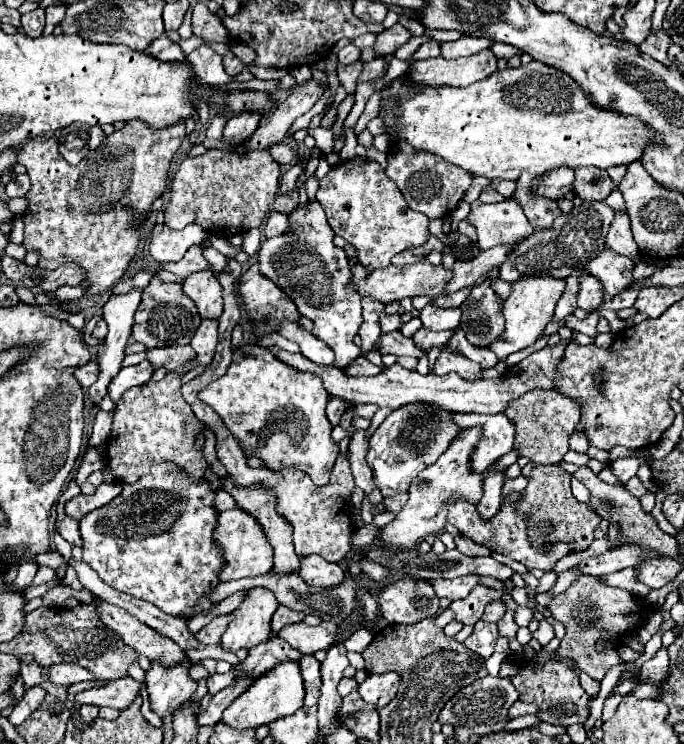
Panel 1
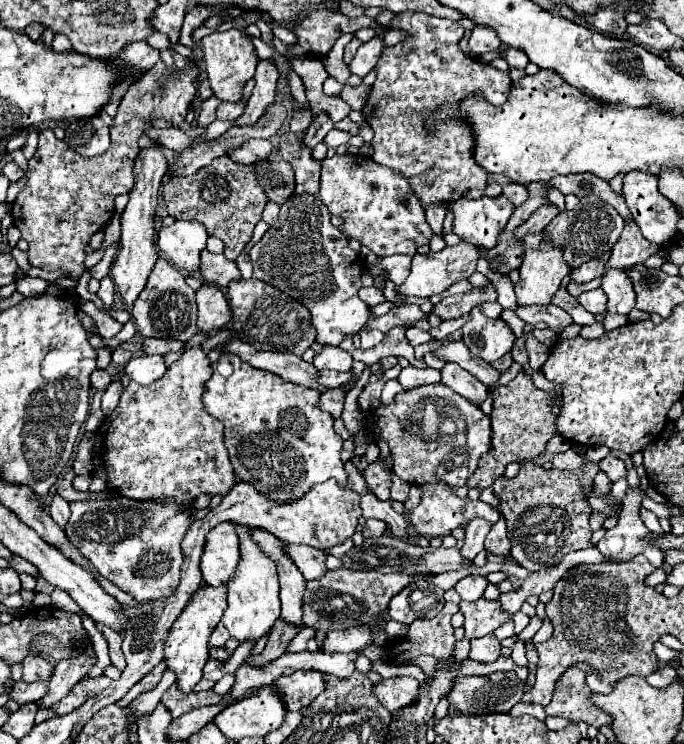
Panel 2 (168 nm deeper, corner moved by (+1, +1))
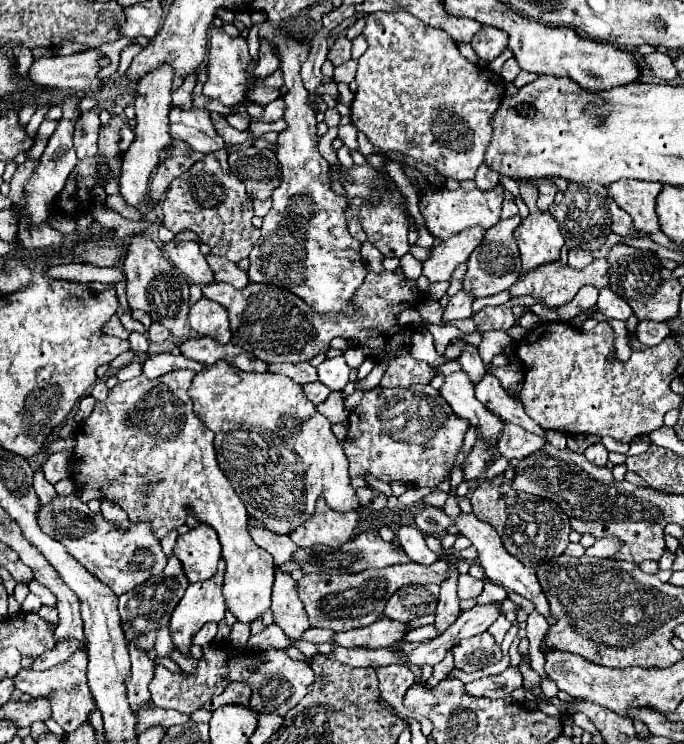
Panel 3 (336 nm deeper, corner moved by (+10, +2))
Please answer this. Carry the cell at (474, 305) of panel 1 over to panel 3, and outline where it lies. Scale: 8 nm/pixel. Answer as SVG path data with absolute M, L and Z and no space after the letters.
M461 339L463 341L463 353L461 353L461 357L459 357L459 363L461 363L461 369L471 377L471 381L473 383L477 383L483 375L485 375L485 363L483 363L483 359L479 357L479 349L475 347L475 345L471 345L471 343L467 343L465 339Z

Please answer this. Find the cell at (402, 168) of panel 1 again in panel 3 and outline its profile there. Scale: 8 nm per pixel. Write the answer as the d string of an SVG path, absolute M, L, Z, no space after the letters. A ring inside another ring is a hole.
M377 11L373 15L367 15L367 25L365 25L365 31L363 35L367 37L367 51L359 57L359 67L357 67L357 77L355 81L359 83L357 87L357 93L355 93L355 99L351 103L351 121L357 129L361 129L367 139L371 141L371 145L375 145L377 151L381 153L389 153L389 151L395 151L395 153L401 153L401 155L407 155L415 161L421 161L429 167L433 167L439 175L443 175L445 179L455 179L455 181L473 181L475 173L477 173L477 167L483 163L483 153L485 153L485 145L489 145L489 117L493 117L497 105L501 103L503 99L503 93L505 93L505 85L503 85L503 79L493 73L491 69L487 67L479 67L475 63L469 63L457 49L453 37L449 33L445 33L443 29L437 29L437 27L431 27L431 25L425 25L421 19L405 13L405 11L393 11L393 13L385 13L385 11ZM439 113L449 113L451 117L447 117L445 121L439 119Z

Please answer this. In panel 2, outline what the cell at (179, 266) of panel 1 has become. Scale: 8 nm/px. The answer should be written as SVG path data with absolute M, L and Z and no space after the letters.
M208 250L200 256L200 276L214 286L228 286L232 280L240 280L240 270L236 262L228 260L224 254L212 254Z

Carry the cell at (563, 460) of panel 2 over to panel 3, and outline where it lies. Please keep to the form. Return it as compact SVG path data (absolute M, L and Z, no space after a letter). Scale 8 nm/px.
M507 425L501 433L497 451L505 459L525 459L535 451L541 451L545 445L547 441L541 441L541 435L529 433L519 425Z

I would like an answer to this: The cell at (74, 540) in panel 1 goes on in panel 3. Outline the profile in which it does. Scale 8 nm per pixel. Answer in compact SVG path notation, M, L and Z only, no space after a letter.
M37 471L37 473L35 473L35 483L33 483L33 487L35 487L37 495L39 495L41 505L49 505L49 503L51 503L51 501L57 497L55 487L53 487L53 485L49 485L49 483L45 481L43 471Z

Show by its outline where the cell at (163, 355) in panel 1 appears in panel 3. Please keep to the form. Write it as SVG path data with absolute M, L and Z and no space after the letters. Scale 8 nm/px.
M153 323L153 325L149 327L149 331L147 331L147 339L153 341L153 343L163 343L165 339L169 339L169 331L167 331L165 327Z

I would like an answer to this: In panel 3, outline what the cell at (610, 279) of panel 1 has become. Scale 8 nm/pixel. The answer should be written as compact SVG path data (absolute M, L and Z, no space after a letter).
M603 287L599 289L599 301L597 301L597 309L605 315L605 317L613 317L613 319L621 319L621 321L627 321L633 311L631 307L611 291L611 287Z

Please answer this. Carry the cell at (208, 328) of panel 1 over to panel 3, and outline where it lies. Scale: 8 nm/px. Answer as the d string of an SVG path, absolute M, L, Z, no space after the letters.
M177 369L177 371L171 371L171 373L167 373L163 377L157 377L157 379L147 379L147 377L139 375L135 379L117 383L113 389L109 389L109 395L107 395L105 401L95 403L95 409L89 415L89 419L83 425L77 427L77 431L75 431L77 445L75 445L75 451L73 451L73 467L69 467L69 469L71 469L71 477L77 481L77 493L79 493L81 501L87 503L89 499L111 499L111 501L115 501L115 503L121 505L121 509L129 515L131 521L151 521L157 537L163 537L171 529L181 527L185 523L185 509L191 507L193 513L195 513L195 517L201 523L209 523L217 531L217 535L219 535L219 541L221 541L221 547L223 547L223 561L227 565L225 579L223 579L223 597L225 597L227 609L235 615L235 619L239 623L253 623L255 619L261 619L261 615L271 607L271 587L273 587L273 569L275 569L275 565L273 565L273 557L269 553L265 553L265 549L257 547L255 541L249 537L245 505L241 503L241 499L237 497L237 493L229 485L229 479L223 477L223 473L221 473L221 469L217 465L217 457L215 457L215 449L213 449L213 433L205 427L205 423L201 421L201 417L193 411L193 401L189 397L189 387L191 387L193 377L195 377L195 373L191 369Z

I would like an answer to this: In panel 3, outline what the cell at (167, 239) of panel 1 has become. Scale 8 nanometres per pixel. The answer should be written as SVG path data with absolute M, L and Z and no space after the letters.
M169 241L163 243L163 251L167 257L173 261L175 267L179 267L191 283L197 285L207 285L213 281L213 271L209 269L203 253L199 251L197 241Z

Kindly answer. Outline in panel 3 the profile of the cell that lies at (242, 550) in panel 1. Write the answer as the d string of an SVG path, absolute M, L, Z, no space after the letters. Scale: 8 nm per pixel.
M199 523L195 529L177 539L175 553L179 555L179 561L183 563L185 575L191 583L211 579L221 559L221 543L217 531L211 525Z

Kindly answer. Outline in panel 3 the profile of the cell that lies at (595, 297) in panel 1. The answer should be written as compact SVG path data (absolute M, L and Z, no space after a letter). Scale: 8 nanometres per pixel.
M583 249L569 251L569 267L573 267L573 269L585 269L591 263L593 263L593 255L589 251L583 251Z

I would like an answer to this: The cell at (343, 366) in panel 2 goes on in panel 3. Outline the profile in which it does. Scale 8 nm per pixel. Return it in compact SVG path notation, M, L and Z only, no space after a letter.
M331 357L325 359L319 367L319 381L327 385L331 391L341 391L349 381L349 365L343 357Z

